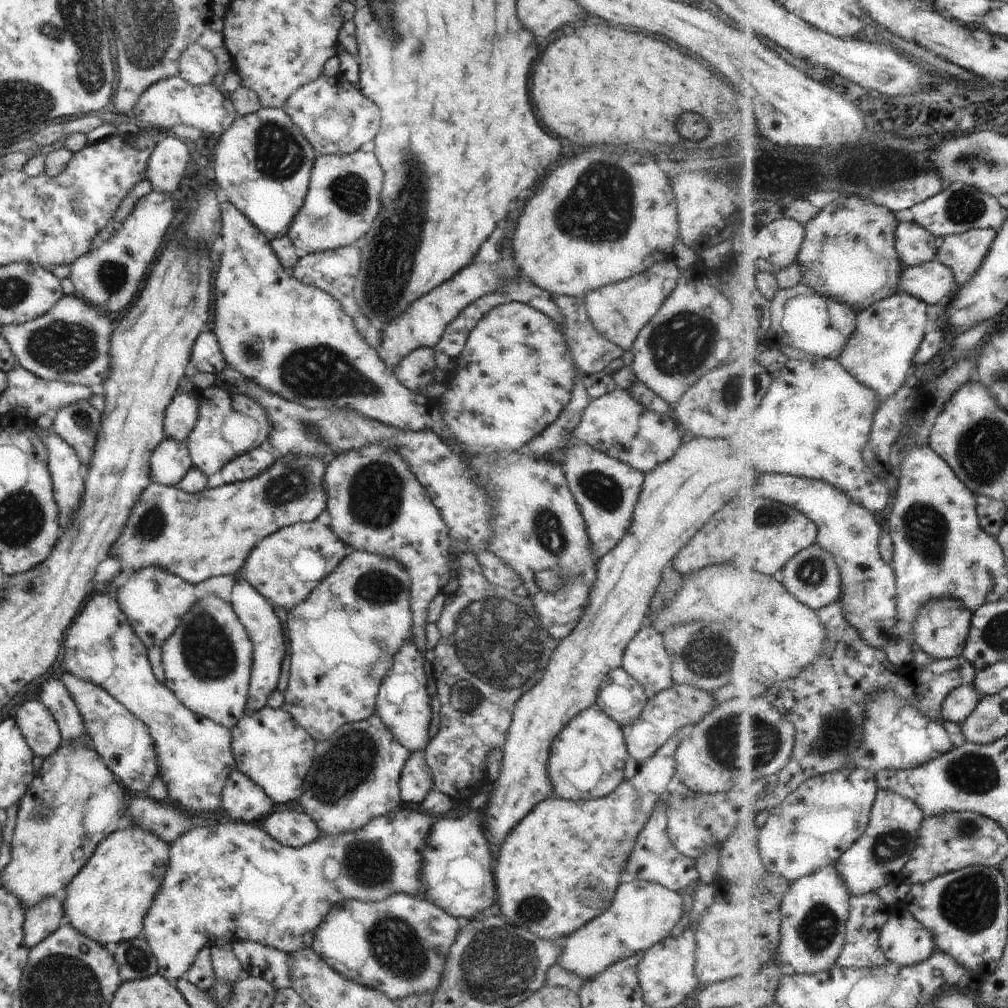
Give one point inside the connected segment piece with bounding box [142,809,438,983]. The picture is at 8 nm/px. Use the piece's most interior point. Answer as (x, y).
(232, 881)

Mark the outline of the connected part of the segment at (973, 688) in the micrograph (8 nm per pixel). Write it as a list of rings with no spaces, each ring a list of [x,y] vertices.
[[[974,683],[962,685],[945,700],[943,718],[962,726],[981,702],[982,694]]]

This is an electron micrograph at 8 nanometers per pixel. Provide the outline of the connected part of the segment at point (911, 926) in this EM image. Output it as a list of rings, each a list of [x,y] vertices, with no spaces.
[[[895,907],[892,909],[891,919],[883,928],[881,947],[892,962],[901,964],[902,967],[920,964],[938,950],[934,935],[923,922],[918,920],[916,915],[900,914]]]

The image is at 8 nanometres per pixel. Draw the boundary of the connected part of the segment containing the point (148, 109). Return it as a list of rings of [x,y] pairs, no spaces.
[[[179,74],[151,84],[140,95],[132,111],[138,120],[150,124],[150,129],[154,132],[171,129],[177,124],[185,124],[200,128],[203,132],[203,138],[213,134],[216,136],[224,134],[239,117],[232,101],[228,98],[228,94],[222,89],[215,87],[212,83],[194,86]]]

